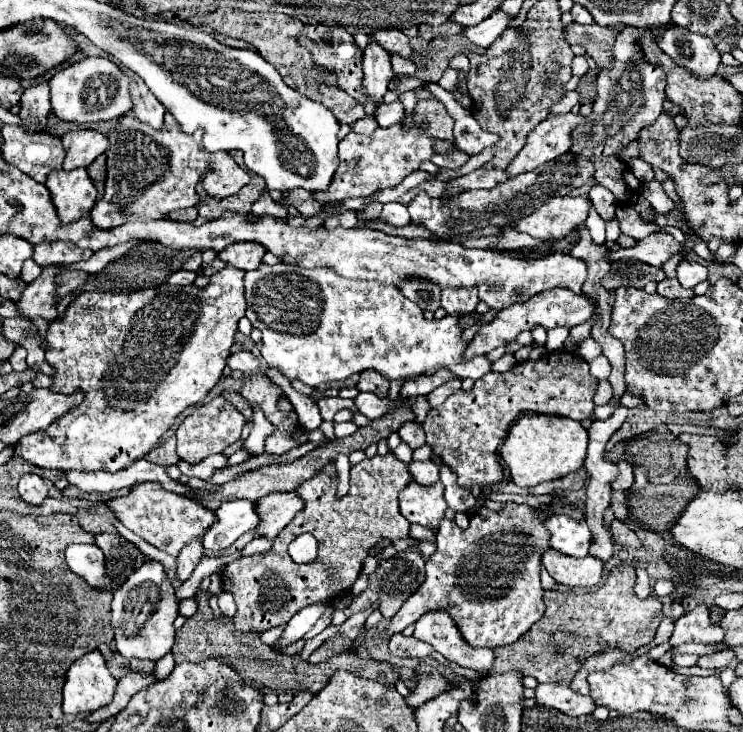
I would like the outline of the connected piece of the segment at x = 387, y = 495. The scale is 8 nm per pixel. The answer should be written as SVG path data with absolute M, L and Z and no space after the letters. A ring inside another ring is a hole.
M387 453L385 457L375 455L373 459L365 459L357 465L353 465L351 467L351 489L341 499L335 497L337 477L317 473L317 477L303 481L303 485L299 485L299 489L297 489L297 495L301 495L301 499L305 501L305 509L301 513L297 513L293 517L293 521L277 535L271 551L267 551L263 555L241 557L239 561L225 565L221 571L223 591L229 591L235 599L235 605L237 605L237 613L233 617L235 629L241 633L249 633L249 631L251 633L265 633L273 627L285 625L299 609L303 609L307 605L313 605L319 601L333 601L335 597L341 597L343 593L347 593L353 587L353 583L357 581L361 567L363 567L363 561L369 555L369 549L373 545L377 545L381 539L395 541L395 539L409 535L409 521L399 511L397 495L411 479L413 477L407 471L407 463L395 459L391 453ZM301 533L311 533L319 543L317 559L307 563L307 565L293 563L289 553L287 553L287 545Z

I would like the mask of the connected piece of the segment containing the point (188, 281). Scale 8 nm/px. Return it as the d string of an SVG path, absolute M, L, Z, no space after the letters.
M179 269L179 271L175 271L175 273L167 279L167 283L169 283L169 285L193 285L195 277L197 277L197 273L195 273L195 271Z

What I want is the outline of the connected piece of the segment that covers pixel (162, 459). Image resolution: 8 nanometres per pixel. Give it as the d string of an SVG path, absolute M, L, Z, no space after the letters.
M169 437L169 439L161 441L157 445L157 449L153 449L151 453L145 455L145 459L151 461L151 463L161 463L163 467L175 465L179 461L179 455L175 453L175 437Z

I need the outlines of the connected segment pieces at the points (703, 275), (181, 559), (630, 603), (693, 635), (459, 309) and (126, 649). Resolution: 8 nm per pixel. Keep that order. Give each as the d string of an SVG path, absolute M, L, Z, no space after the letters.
M681 261L677 265L677 279L683 287L693 289L697 283L707 279L707 267L695 261Z
M191 541L177 557L177 579L183 583L187 581L187 577L193 573L193 569L197 567L199 559L203 557L203 545L201 541Z
M623 563L615 567L607 581L595 591L545 591L543 617L533 623L531 629L513 645L493 649L495 661L489 675L521 671L523 675L535 677L537 683L557 683L569 687L585 659L599 653L609 653L613 649L632 653L648 645L663 621L661 601L655 597L639 599L633 587L635 569Z
M699 605L675 621L675 631L669 639L673 647L681 643L714 644L725 639L725 631L719 625L711 625L709 611Z
M445 289L441 293L441 307L447 315L471 315L477 303L477 289Z
M145 561L115 593L111 605L111 625L115 629L115 649L125 659L151 659L157 661L171 653L175 627L173 621L179 615L175 603L175 589L159 561Z

